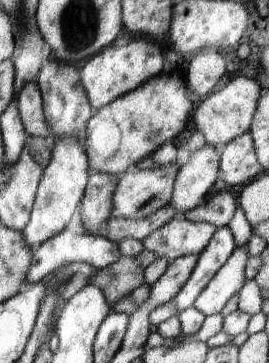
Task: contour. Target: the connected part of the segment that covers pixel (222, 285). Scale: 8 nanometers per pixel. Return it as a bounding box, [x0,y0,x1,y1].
[192,242,248,315]

